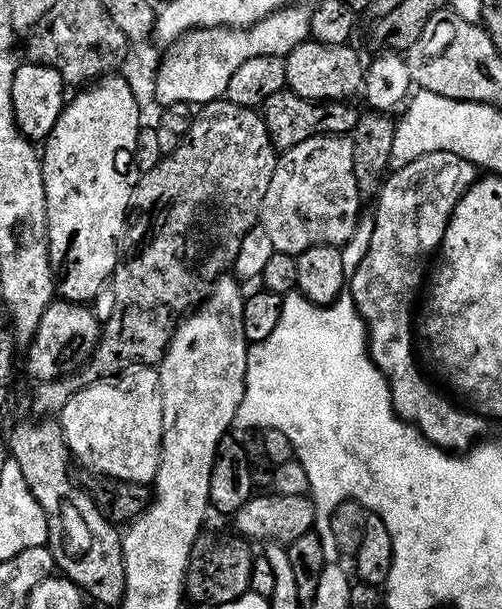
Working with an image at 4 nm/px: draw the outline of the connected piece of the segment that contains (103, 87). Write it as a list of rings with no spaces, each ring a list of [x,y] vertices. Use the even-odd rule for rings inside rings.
[[[107,76],[99,78],[97,82],[85,87],[81,92],[69,99],[68,105],[62,111],[56,128],[52,128],[49,138],[44,143],[44,153],[41,155],[42,171],[44,172],[44,188],[48,200],[48,228],[50,229],[50,259],[56,279],[56,290],[65,301],[75,304],[90,304],[97,299],[98,295],[107,289],[108,283],[113,279],[115,270],[118,269],[120,261],[120,239],[128,226],[128,215],[132,210],[134,201],[134,187],[136,185],[136,163],[134,153],[138,147],[138,137],[144,129],[142,122],[142,106],[130,87],[130,82],[123,76]]]

